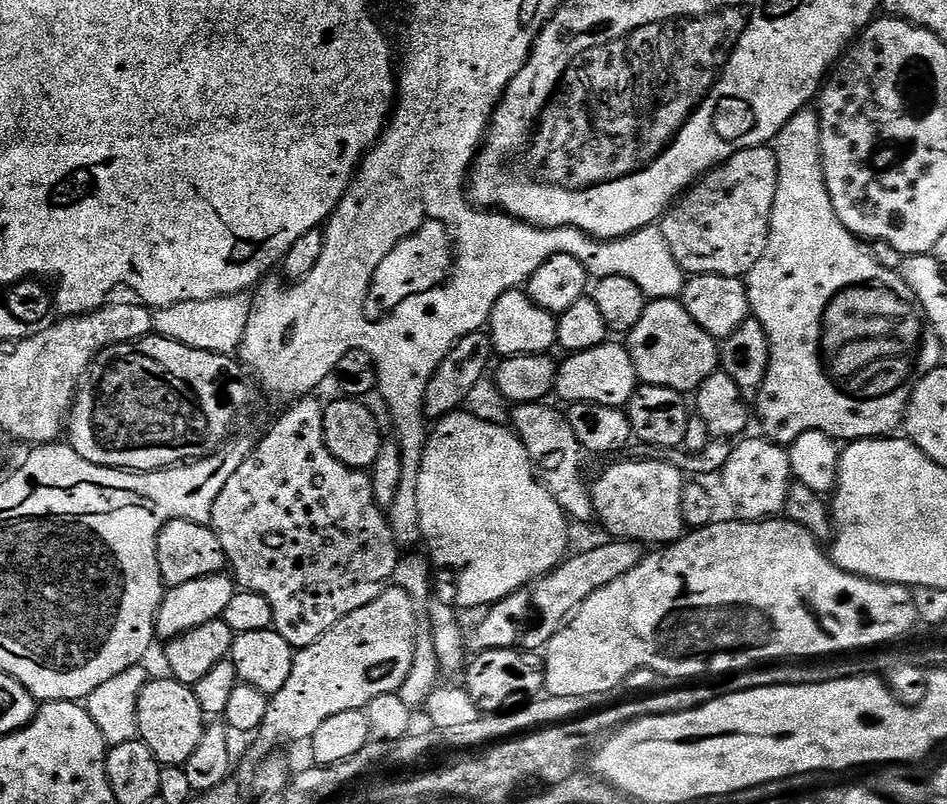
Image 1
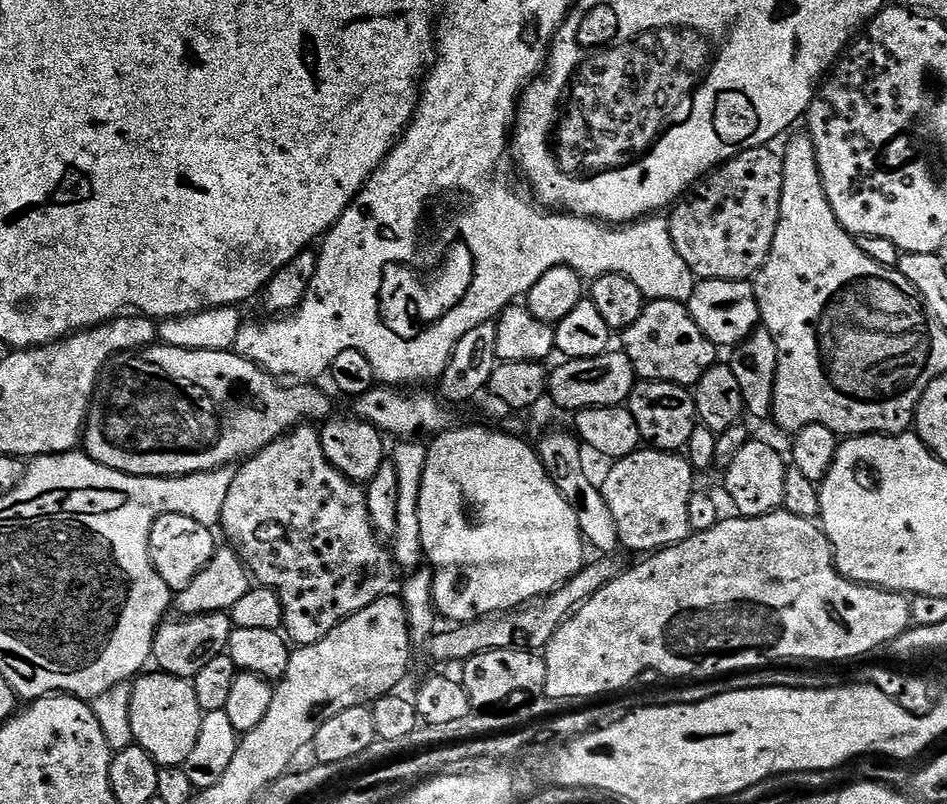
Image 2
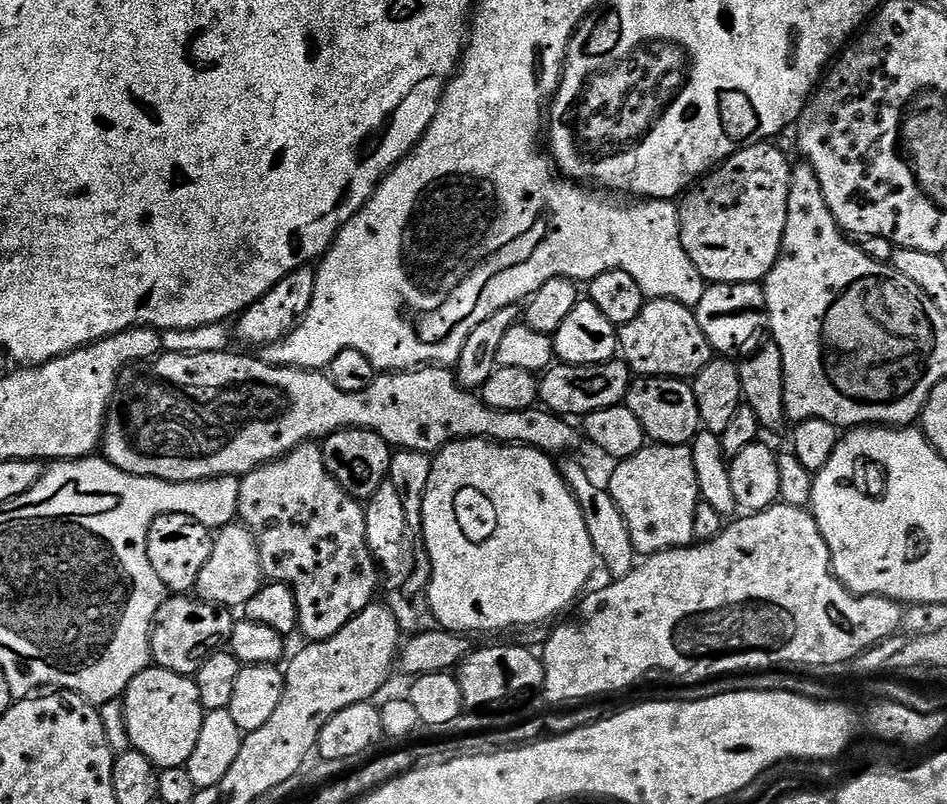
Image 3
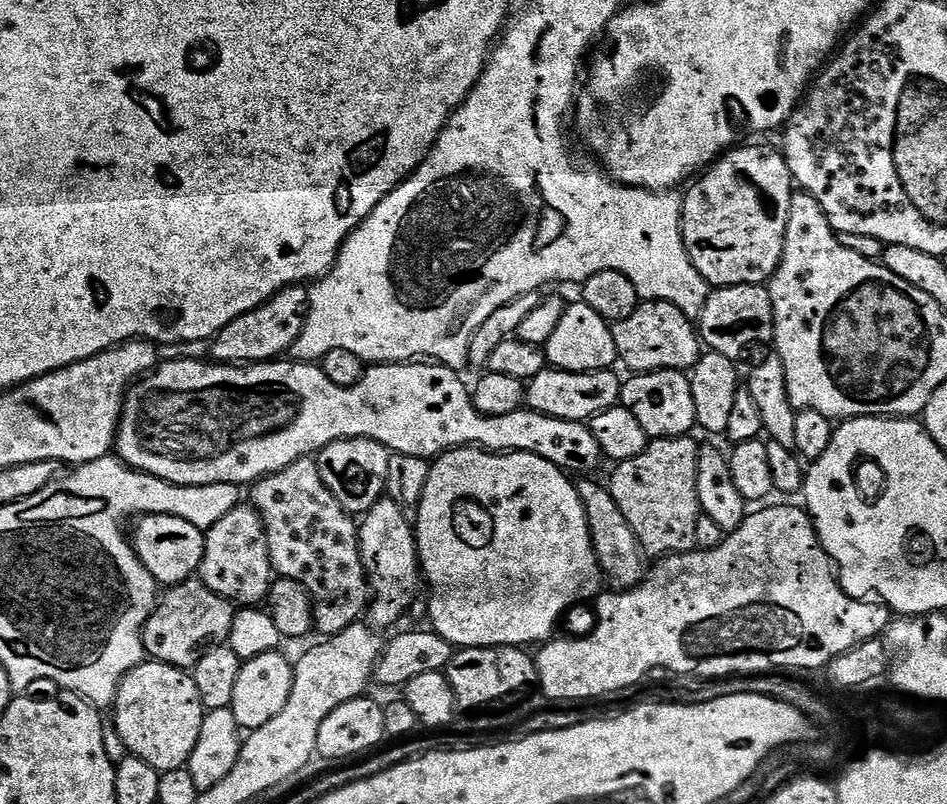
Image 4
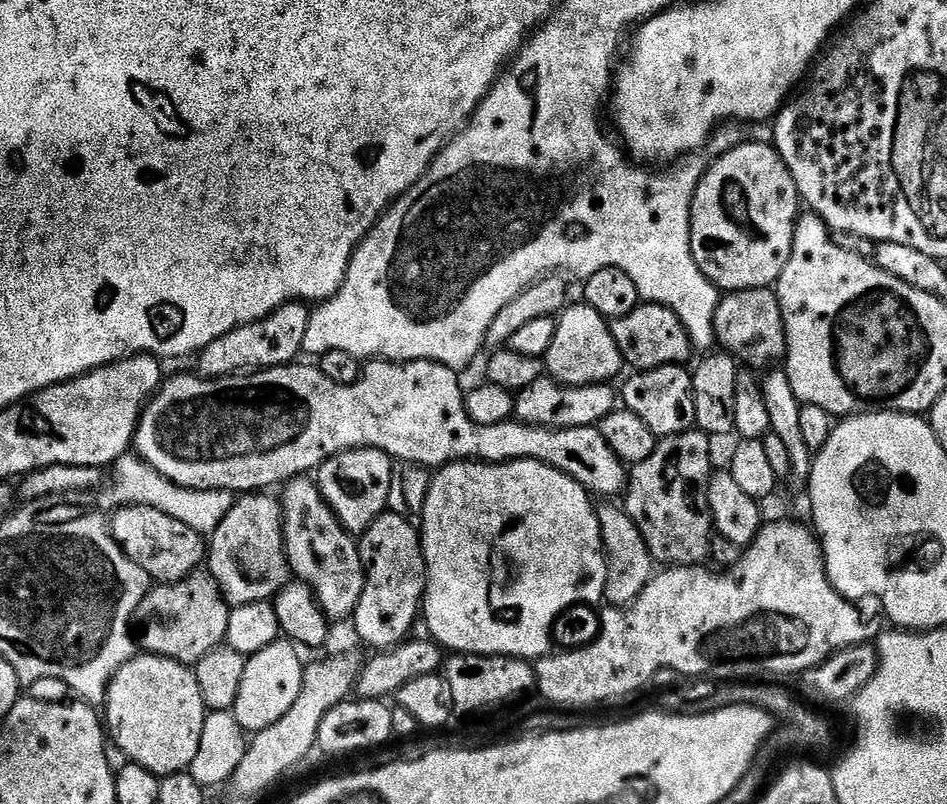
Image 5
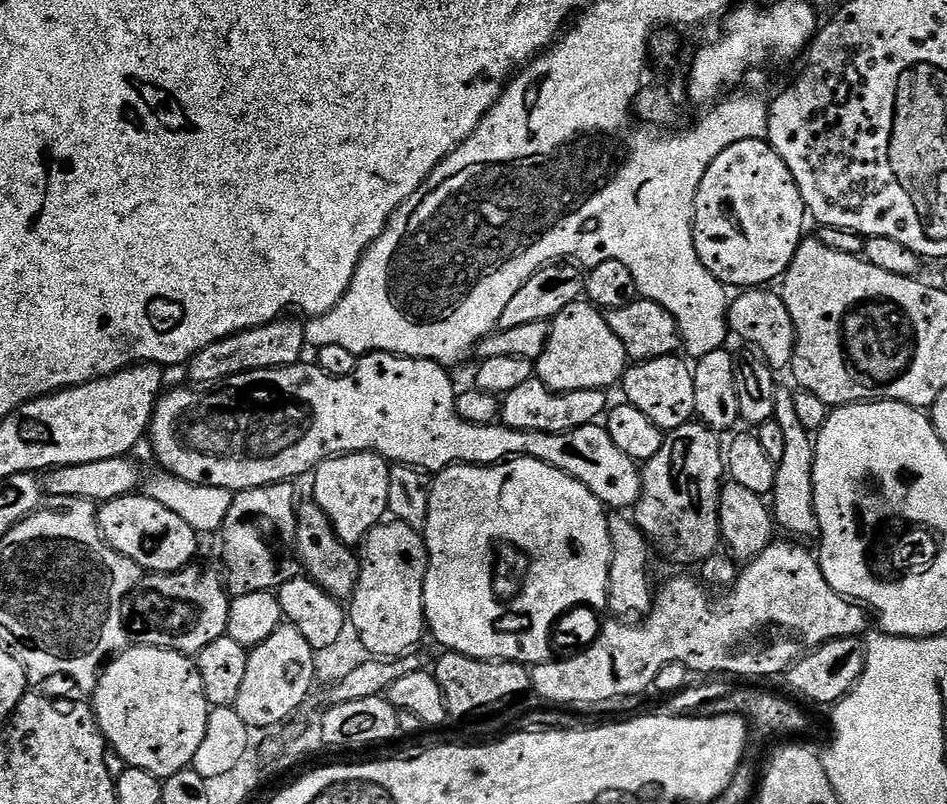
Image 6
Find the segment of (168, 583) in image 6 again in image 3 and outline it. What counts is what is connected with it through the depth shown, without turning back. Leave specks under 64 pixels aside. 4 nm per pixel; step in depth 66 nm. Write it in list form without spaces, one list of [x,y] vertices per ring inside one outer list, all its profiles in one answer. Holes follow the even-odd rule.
[[[188,594],[169,595],[152,619],[152,664],[174,674],[195,677],[208,655],[223,649],[231,641],[233,623],[233,613],[227,608],[208,604]]]

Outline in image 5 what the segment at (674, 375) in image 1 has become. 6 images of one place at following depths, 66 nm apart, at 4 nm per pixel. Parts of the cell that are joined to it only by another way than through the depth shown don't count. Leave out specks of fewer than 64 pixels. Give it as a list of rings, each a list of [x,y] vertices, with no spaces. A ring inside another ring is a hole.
[[[641,302],[634,311],[626,314],[626,318],[611,321],[612,333],[614,334],[614,342],[618,342],[618,350],[622,354],[625,365],[632,370],[645,372],[651,368],[658,366],[666,366],[667,364],[684,364],[687,356],[694,352],[692,340],[686,334],[686,330],[682,326],[682,322],[678,318],[678,314],[674,314],[674,310],[670,310],[661,304],[653,304],[651,302]]]

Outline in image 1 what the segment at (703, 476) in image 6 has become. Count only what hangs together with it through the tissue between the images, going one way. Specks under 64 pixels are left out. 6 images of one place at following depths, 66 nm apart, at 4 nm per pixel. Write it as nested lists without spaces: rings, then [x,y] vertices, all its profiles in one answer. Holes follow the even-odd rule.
[[[620,460],[617,464],[612,464],[596,480],[596,485],[591,485],[590,491],[595,519],[604,523],[604,528],[615,539],[635,540],[637,544],[645,546],[667,546],[681,539],[686,525],[682,516],[682,494],[686,487],[685,473],[680,472],[667,460]]]

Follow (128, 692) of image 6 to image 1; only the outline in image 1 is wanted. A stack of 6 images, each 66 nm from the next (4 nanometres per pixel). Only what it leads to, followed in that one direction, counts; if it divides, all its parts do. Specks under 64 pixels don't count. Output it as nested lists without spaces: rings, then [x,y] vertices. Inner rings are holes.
[[[149,679],[141,690],[137,704],[137,726],[139,739],[144,741],[161,765],[184,765],[198,750],[198,742],[202,742],[202,734],[206,727],[206,718],[202,714],[202,706],[198,706],[195,691],[187,684],[179,684],[177,680]]]

